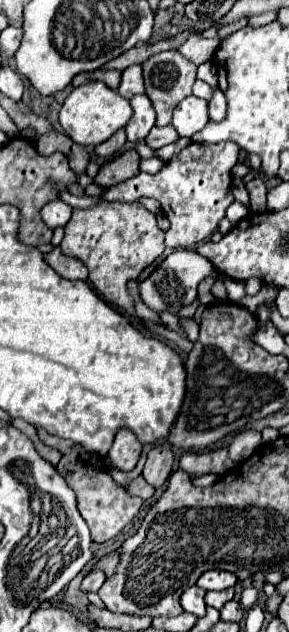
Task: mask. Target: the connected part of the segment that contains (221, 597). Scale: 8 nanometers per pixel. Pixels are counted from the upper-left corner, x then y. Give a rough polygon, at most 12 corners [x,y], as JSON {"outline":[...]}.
{"outline":[[234,588],[208,592],[206,604],[220,610],[232,598]]}

